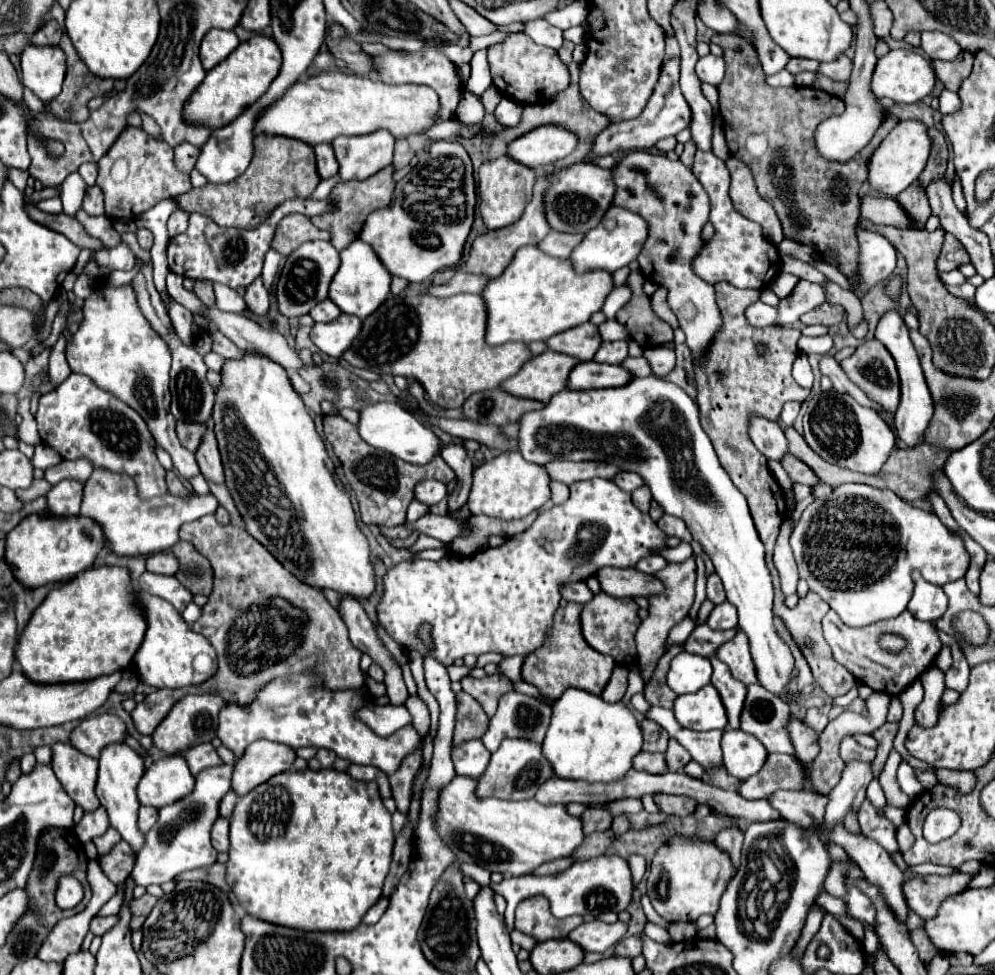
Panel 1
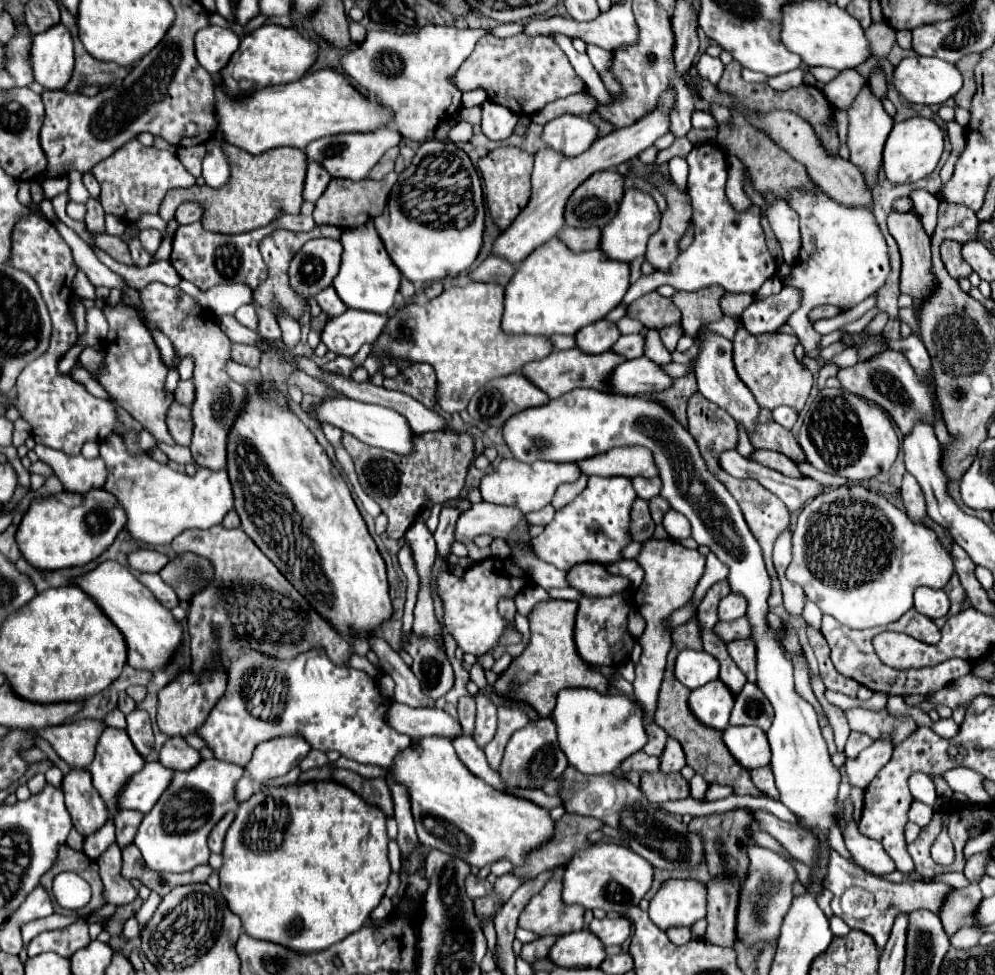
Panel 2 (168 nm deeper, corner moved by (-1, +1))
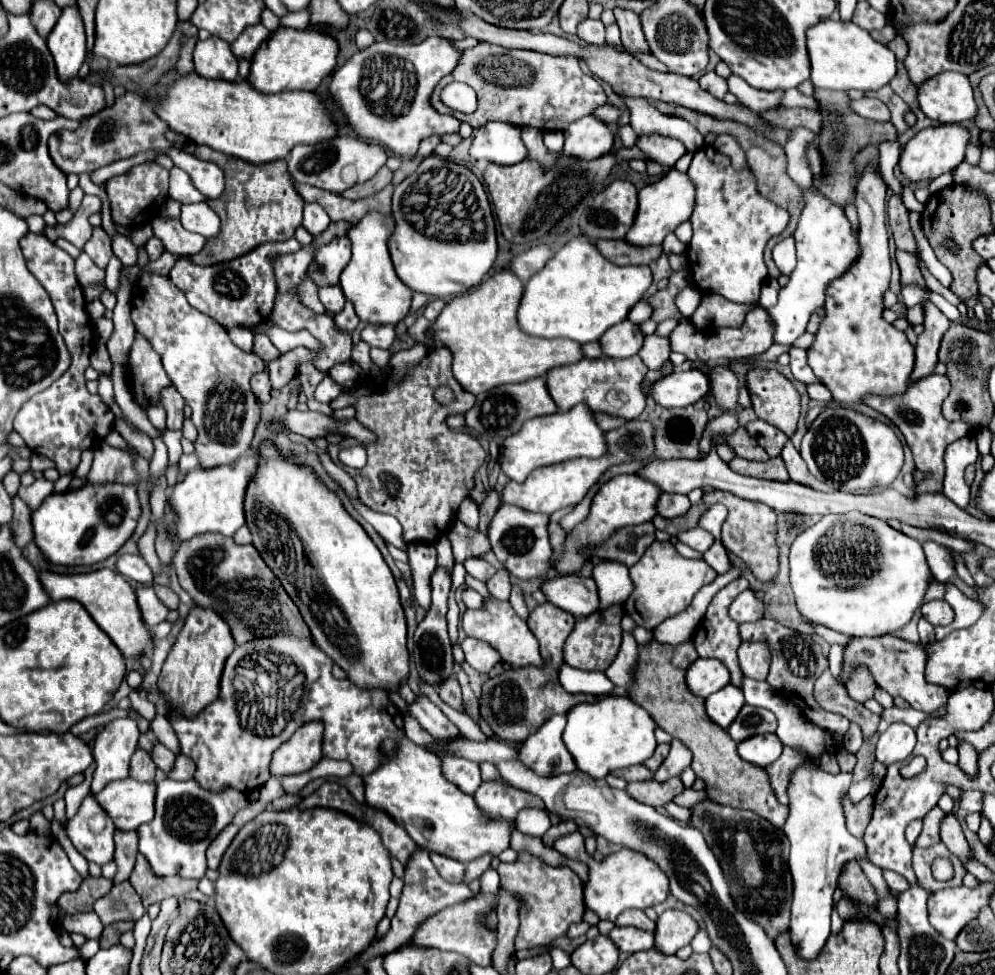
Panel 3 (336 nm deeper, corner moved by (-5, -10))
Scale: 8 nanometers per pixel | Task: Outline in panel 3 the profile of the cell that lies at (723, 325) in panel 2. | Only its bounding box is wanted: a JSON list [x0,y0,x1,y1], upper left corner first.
[759,278,780,308]

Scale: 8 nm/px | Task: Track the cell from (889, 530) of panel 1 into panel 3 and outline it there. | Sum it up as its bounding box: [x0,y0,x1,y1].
[789,512,929,636]

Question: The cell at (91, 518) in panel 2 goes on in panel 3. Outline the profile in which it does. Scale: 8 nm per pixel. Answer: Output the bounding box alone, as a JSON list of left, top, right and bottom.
[33,484,141,566]

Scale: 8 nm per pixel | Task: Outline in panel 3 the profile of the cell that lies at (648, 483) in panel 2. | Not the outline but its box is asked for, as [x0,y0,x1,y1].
[657,494,689,518]

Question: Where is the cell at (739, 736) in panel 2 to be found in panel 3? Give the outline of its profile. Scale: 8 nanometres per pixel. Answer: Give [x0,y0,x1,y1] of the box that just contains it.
[739,734,783,768]

